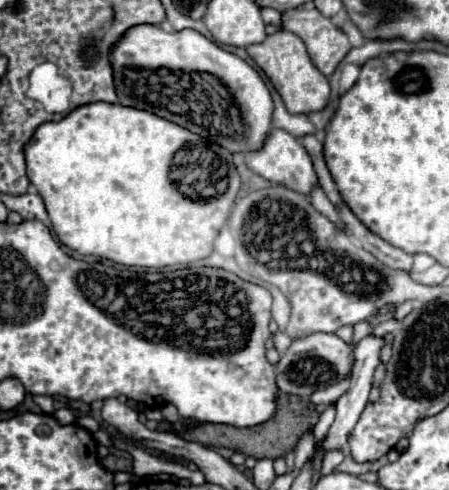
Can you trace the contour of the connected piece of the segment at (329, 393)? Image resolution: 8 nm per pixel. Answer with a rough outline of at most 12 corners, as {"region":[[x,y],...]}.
{"region":[[342,380],[326,390],[314,392],[310,402],[336,404],[350,380]]}

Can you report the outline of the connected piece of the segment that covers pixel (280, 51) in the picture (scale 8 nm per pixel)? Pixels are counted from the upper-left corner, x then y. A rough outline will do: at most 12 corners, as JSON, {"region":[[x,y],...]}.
{"region":[[278,30],[246,52],[288,112],[322,110],[328,78],[296,34]]}

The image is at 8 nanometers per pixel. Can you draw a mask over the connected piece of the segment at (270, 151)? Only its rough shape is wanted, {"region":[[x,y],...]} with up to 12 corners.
{"region":[[274,128],[246,166],[302,196],[318,184],[298,138]]}

